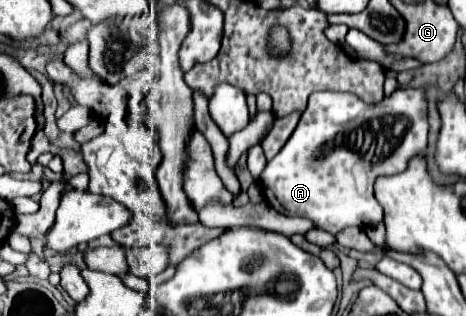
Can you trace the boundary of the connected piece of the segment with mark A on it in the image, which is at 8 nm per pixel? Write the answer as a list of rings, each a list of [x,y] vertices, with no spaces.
[[[396,89],[380,103],[368,105],[356,93],[348,91],[316,91],[308,99],[308,107],[302,119],[280,149],[280,153],[268,161],[258,181],[268,195],[268,203],[284,215],[298,215],[310,219],[318,229],[340,233],[346,227],[366,229],[372,223],[380,223],[384,217],[382,205],[374,197],[374,181],[380,175],[402,173],[408,161],[426,151],[428,121],[426,121],[426,99],[422,89]]]

